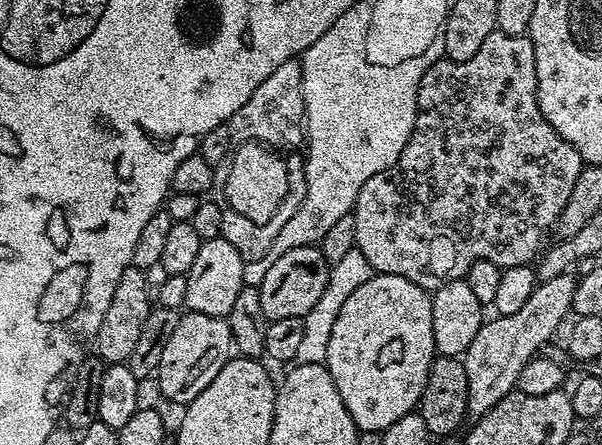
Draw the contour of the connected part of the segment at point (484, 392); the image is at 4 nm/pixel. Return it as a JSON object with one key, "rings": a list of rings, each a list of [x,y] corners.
{"rings":[[[570,272],[541,281],[534,289],[532,298],[528,298],[528,302],[524,302],[524,306],[516,310],[516,314],[495,315],[494,320],[487,319],[480,330],[476,330],[472,346],[468,346],[461,357],[468,374],[467,417],[477,418],[488,414],[488,410],[492,410],[496,402],[517,389],[520,370],[524,370],[524,366],[528,366],[528,362],[555,339],[558,327],[567,323],[566,315],[571,315],[574,307],[575,285],[575,277]]]}

